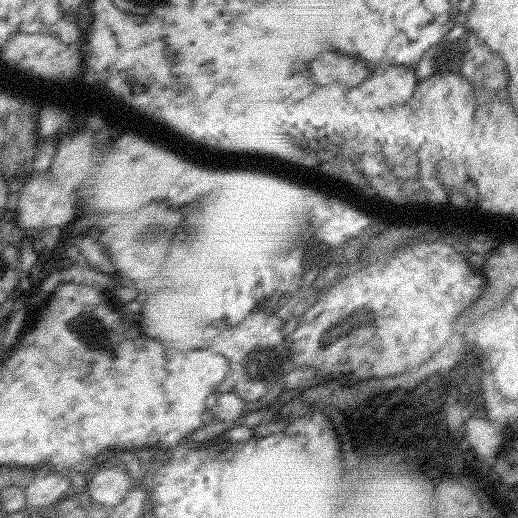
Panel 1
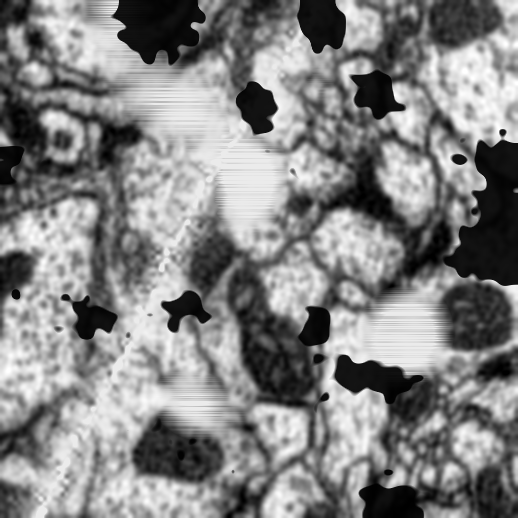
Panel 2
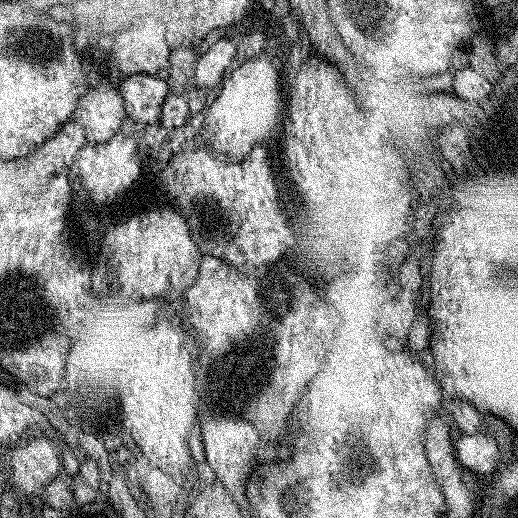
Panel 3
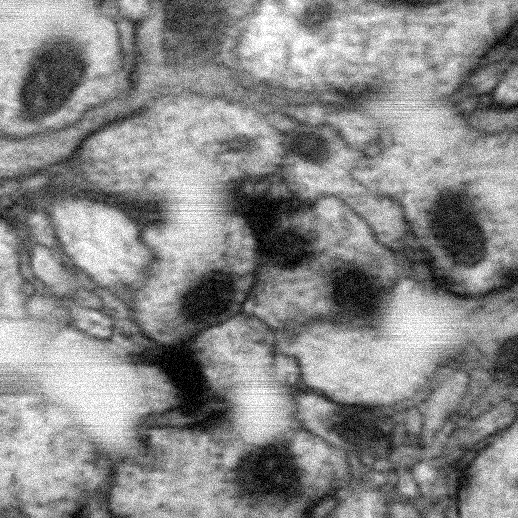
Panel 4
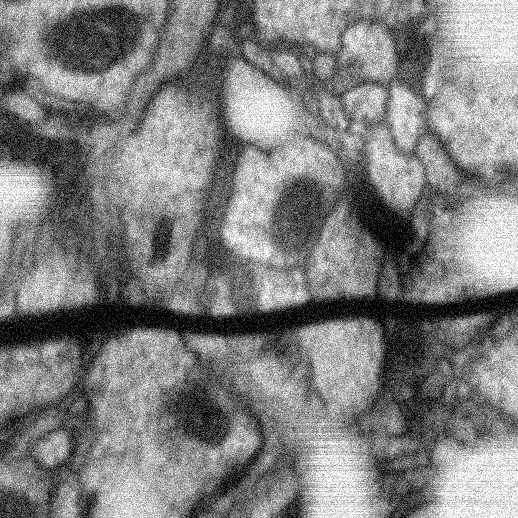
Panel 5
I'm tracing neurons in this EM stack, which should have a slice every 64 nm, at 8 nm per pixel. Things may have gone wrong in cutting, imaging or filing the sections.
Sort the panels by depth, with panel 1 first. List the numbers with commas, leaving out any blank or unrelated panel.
1, 5, 4, 3, 2

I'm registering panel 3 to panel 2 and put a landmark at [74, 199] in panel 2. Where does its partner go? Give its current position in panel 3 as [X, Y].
[461, 208]

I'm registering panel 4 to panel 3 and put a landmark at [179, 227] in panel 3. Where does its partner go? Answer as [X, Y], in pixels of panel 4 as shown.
[214, 332]

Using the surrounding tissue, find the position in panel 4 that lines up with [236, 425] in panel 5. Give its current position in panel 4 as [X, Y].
[464, 271]

